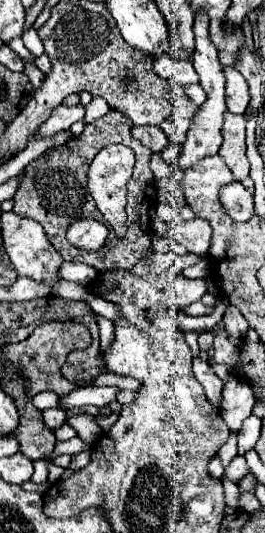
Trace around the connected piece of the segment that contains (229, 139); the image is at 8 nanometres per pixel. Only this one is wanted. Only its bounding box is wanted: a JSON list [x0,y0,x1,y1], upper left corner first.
[219,111,249,181]

